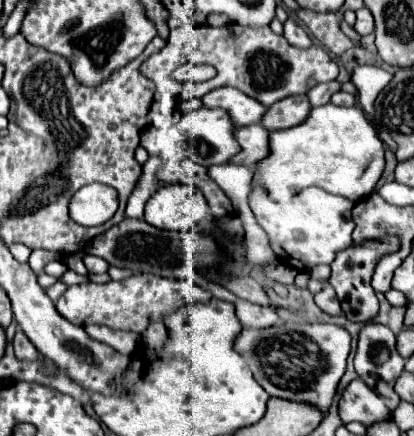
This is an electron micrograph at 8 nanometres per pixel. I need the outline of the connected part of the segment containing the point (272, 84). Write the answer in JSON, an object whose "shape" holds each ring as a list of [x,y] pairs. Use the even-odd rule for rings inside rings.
{"shape":[[[208,24],[178,26],[170,30],[170,38],[166,46],[162,48],[162,52],[152,54],[140,66],[140,70],[144,76],[148,76],[154,82],[160,82],[164,78],[173,78],[180,83],[179,102],[202,98],[214,88],[232,86],[244,92],[246,96],[258,100],[266,108],[282,98],[306,94],[316,84],[332,82],[338,76],[336,62],[320,46],[298,50],[298,48],[292,48],[282,36],[276,36],[270,28],[240,28],[236,24],[228,24],[220,28],[214,28]],[[188,62],[190,64],[212,64],[218,70],[218,74],[206,82],[178,82],[172,74],[178,66],[188,64]]]}

